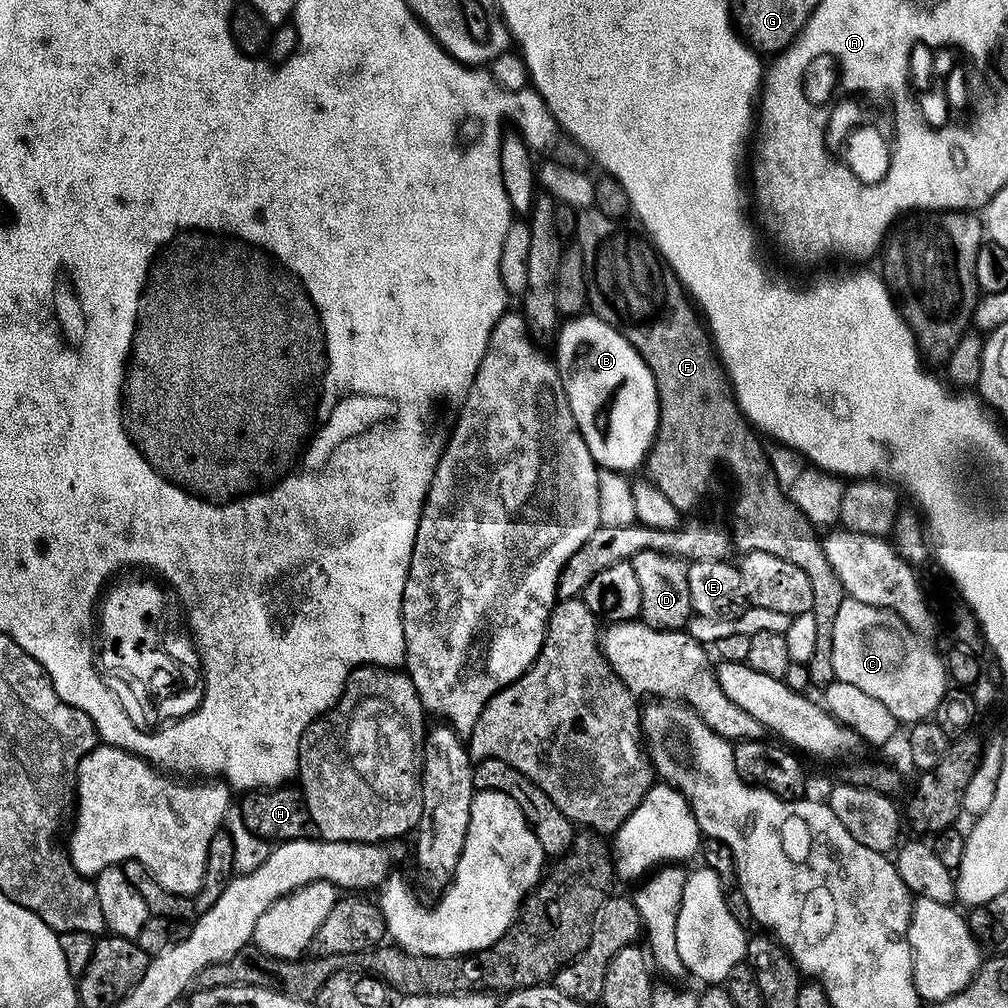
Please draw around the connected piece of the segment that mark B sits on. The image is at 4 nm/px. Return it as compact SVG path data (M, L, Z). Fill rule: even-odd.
M591 314L565 319L554 337L555 344L554 359L566 390L568 405L594 462L610 472L632 474L639 464L641 467L647 461L660 425L660 404L656 401L656 383L652 371L638 350L628 344L626 337L617 328Z

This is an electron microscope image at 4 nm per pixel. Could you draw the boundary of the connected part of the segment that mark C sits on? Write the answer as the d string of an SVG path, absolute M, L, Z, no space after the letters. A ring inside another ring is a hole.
M846 598L838 610L838 618L834 618L834 674L836 679L842 682L850 682L850 686L858 686L858 690L870 694L870 698L878 698L878 702L882 702L882 706L886 706L886 710L890 710L890 714L894 714L894 718L898 722L904 723L905 720L905 725L911 726L917 720L927 720L935 713L938 702L942 702L944 693L950 687L950 681L948 679L948 669L944 667L941 653L936 653L924 640L927 639L923 635L913 632L912 628L906 626L906 622L902 622L895 612L878 606L866 606L862 602Z

